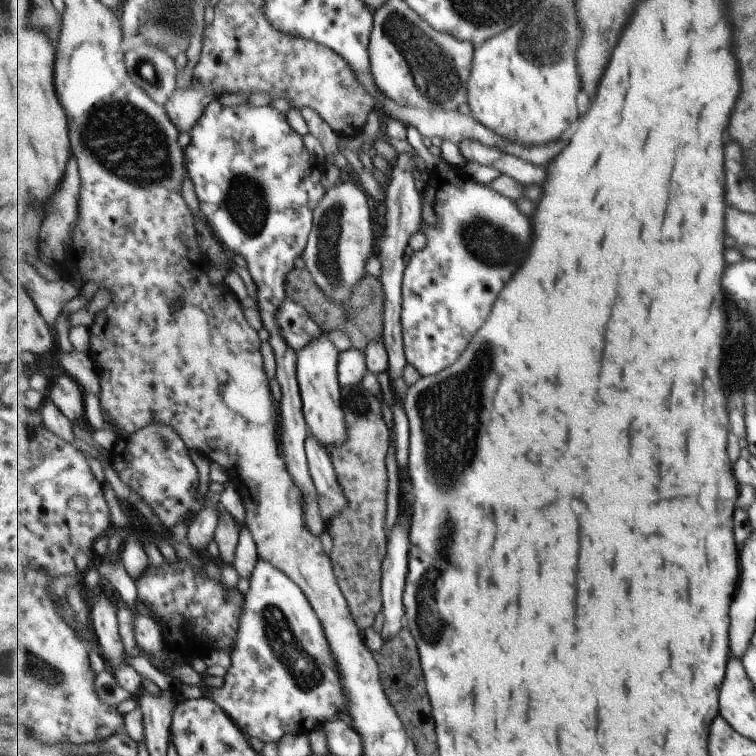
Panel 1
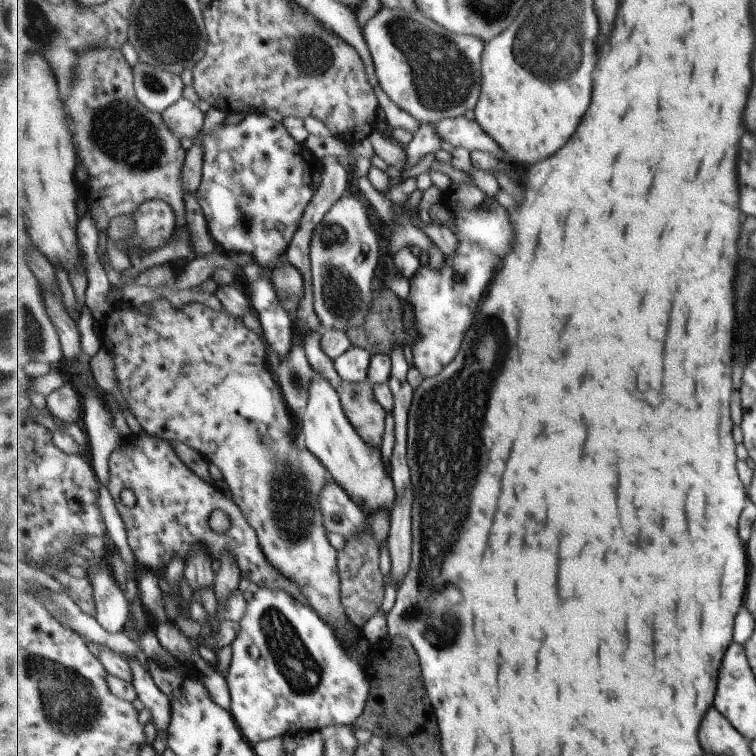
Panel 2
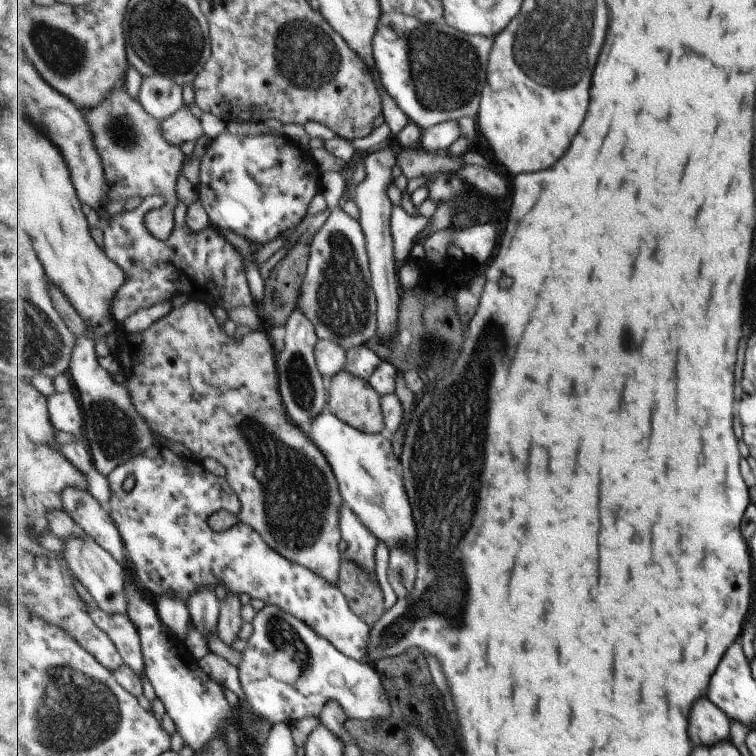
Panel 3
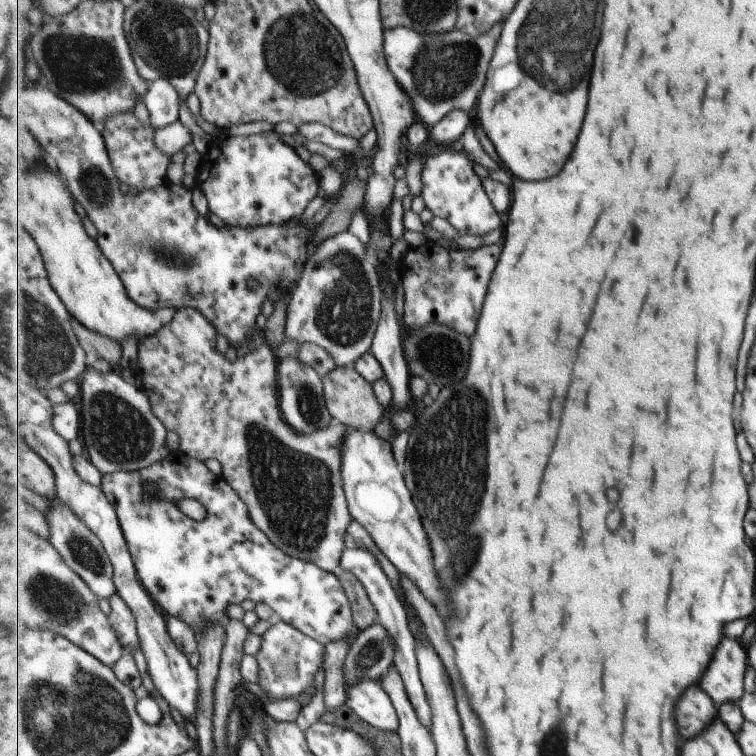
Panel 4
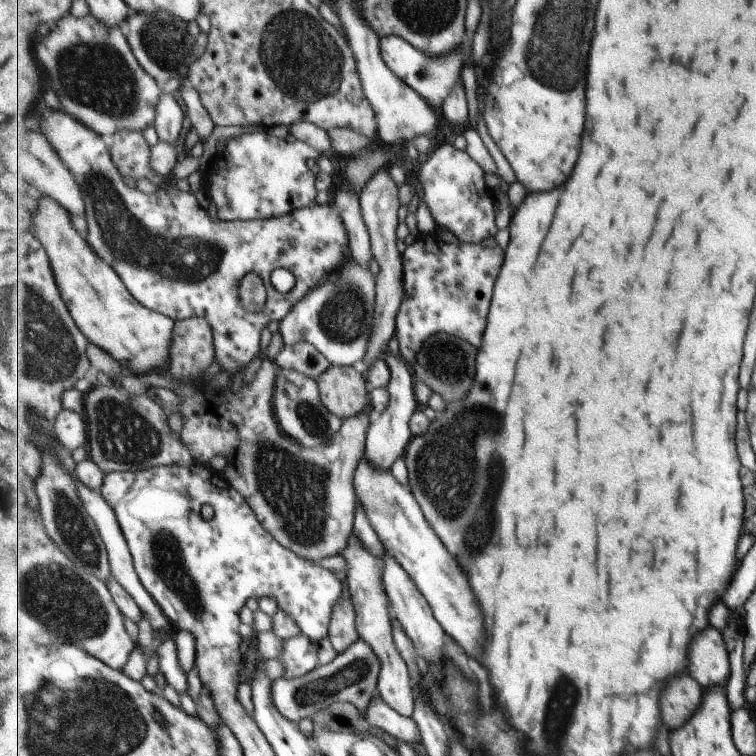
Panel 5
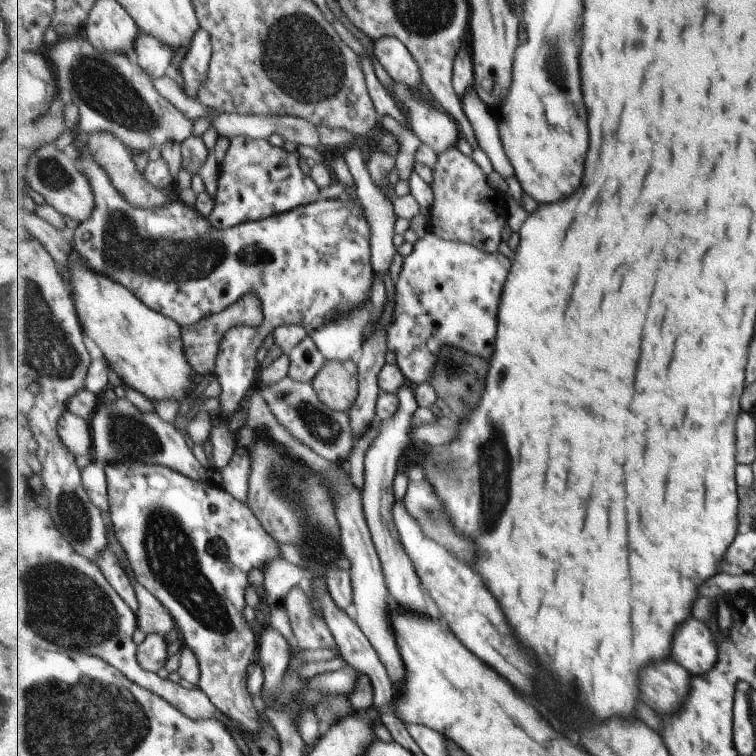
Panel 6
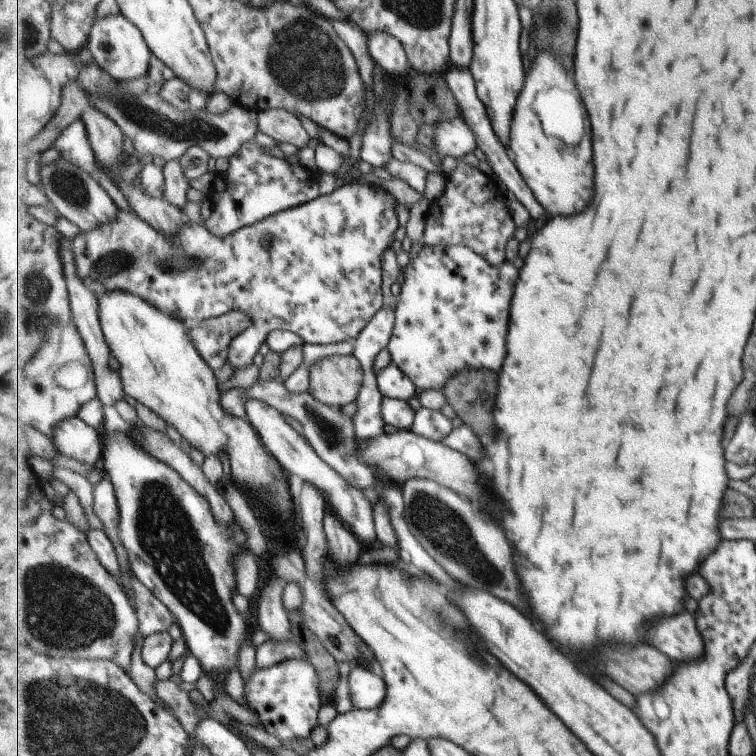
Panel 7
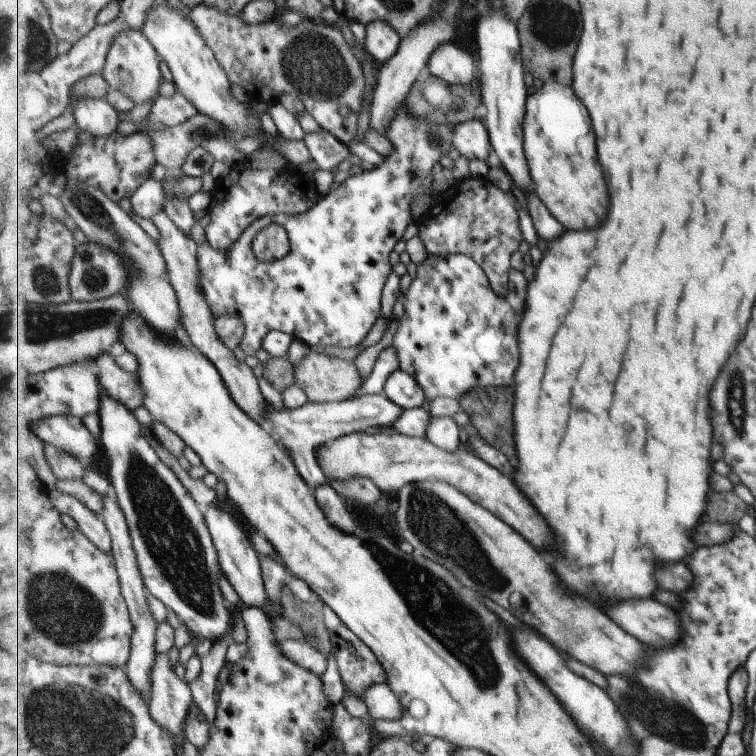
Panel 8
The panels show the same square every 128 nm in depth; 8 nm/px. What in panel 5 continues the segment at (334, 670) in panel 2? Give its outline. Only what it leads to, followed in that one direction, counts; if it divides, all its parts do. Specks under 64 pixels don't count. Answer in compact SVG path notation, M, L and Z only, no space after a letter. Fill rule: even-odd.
M307 635L286 638L283 642L283 654L278 657L285 668L287 679L301 678L319 665L319 646ZM373 697L367 718L369 723L392 734L398 740L405 740L411 744L423 744L423 734L419 730L418 723L414 718L404 717L398 711L393 710L383 697Z

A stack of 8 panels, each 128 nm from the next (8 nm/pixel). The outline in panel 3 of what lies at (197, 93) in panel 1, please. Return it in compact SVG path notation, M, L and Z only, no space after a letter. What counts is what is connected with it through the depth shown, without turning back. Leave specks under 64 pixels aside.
M187 106L162 121L162 131L167 142L177 146L189 141L196 143L204 135L201 120L195 114L191 114Z

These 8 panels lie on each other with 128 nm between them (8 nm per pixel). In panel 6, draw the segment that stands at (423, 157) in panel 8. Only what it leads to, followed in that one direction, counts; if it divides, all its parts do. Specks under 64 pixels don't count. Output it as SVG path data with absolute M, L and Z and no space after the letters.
M69 141L63 143L64 146L74 155L75 159L80 163L81 168L85 174L89 176L89 182L91 182L91 188L93 188L93 194L95 194L95 210L93 210L93 216L86 220L86 222L79 223L74 230L74 248L79 257L79 260L85 260L85 264L91 267L91 270L96 270L99 274L109 276L109 278L115 279L115 282L123 282L129 290L135 290L135 294L139 294L139 298L143 298L143 302L147 302L147 306L151 306L153 310L159 310L161 314L167 314L171 316L171 319L175 319L181 326L191 326L197 324L204 318L222 313L225 309L231 308L233 305L237 305L239 301L243 300L247 294L255 294L259 296L261 300L261 306L263 307L264 320L256 327L238 326L226 334L226 337L222 340L220 346L215 376L221 386L221 394L219 400L221 400L221 410L223 414L229 418L233 416L239 410L243 398L248 396L254 391L254 385L260 375L261 364L257 364L257 350L263 346L263 340L273 334L280 326L303 326L309 336L319 330L321 326L327 326L331 322L341 320L345 318L347 314L351 314L351 310L363 310L363 306L367 306L367 302L371 301L371 286L373 286L373 276L375 276L373 268L373 258L371 254L371 226L367 222L367 216L365 216L365 210L363 210L363 204L357 197L340 196L336 199L321 198L319 201L300 206L298 209L290 210L286 213L273 215L258 221L247 221L243 224L238 224L230 229L217 230L212 227L208 218L203 218L195 207L187 206L180 200L173 201L171 204L165 204L161 208L137 208L137 206L131 206L131 203L111 182L110 174L107 174L107 170L99 164L98 159L91 154L90 146L87 143L81 144L79 150L71 150Z

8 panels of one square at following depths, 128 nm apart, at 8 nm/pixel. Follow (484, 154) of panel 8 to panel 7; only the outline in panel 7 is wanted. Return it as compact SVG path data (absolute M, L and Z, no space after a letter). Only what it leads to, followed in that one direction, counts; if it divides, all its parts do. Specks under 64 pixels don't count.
M464 117L447 118L434 129L434 146L440 158L452 156L458 160L478 149L478 136Z

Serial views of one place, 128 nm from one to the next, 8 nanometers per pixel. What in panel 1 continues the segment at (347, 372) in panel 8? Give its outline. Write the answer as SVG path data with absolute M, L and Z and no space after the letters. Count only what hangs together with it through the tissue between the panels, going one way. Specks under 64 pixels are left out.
M362 383L342 388L342 406L349 437L343 445L329 449L328 452L348 504L329 524L328 533L333 543L330 558L350 612L361 634L365 635L375 624L377 614L384 608L382 571L388 552L387 454L391 448L392 436L381 412L381 402Z

